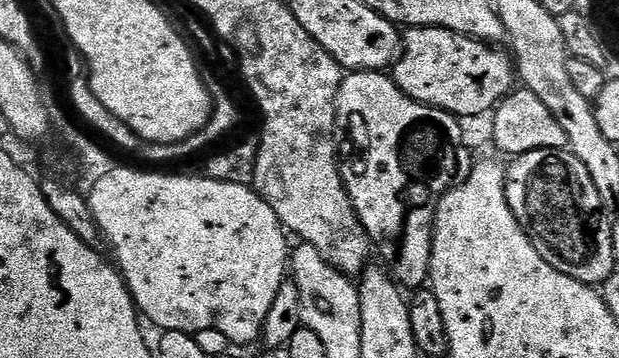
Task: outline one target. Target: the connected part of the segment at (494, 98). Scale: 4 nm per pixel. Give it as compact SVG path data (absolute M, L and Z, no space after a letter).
M408 28L403 36L403 50L393 65L393 79L405 95L422 104L451 112L460 118L483 116L487 111L488 115L509 95L517 80L512 57L506 51L499 51L503 50L484 41L474 40L472 36L451 32L448 28Z

